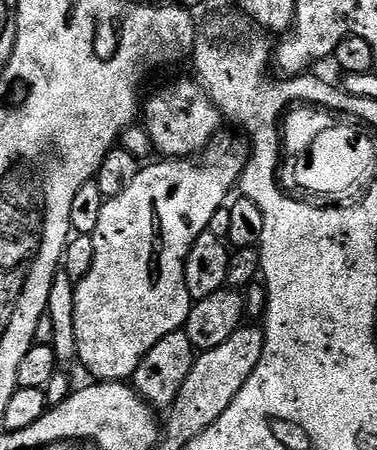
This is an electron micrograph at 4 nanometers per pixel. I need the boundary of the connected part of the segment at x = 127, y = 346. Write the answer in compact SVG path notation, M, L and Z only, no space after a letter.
M223 135L212 141L206 152L198 159L159 159L156 165L151 165L152 163L144 164L140 168L137 179L133 179L133 183L129 183L129 187L125 187L125 191L121 191L121 195L104 200L101 215L97 219L97 227L90 235L93 243L93 263L89 267L88 273L76 284L75 306L73 307L73 323L77 335L77 361L78 364L83 364L95 376L92 378L96 382L126 382L128 379L134 378L141 359L145 359L145 355L149 355L149 351L153 351L153 347L157 347L157 343L161 343L161 339L165 339L165 335L178 333L186 326L187 316L191 314L193 304L189 291L185 287L187 256L197 239L197 235L208 232L211 228L213 215L217 215L217 211L228 204L233 190L239 184L240 175L245 171L249 158L251 158L251 143L246 136L226 137L226 135Z

